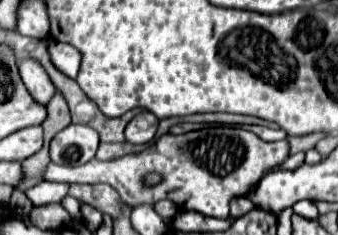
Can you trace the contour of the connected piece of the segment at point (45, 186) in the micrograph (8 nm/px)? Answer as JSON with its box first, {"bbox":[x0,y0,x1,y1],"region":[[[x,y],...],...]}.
{"bbox":[25,183,69,205],"region":[[[37,183],[35,187],[27,189],[25,195],[37,203],[37,205],[45,205],[45,203],[59,203],[65,195],[67,195],[69,185],[61,185],[61,183]]]}

